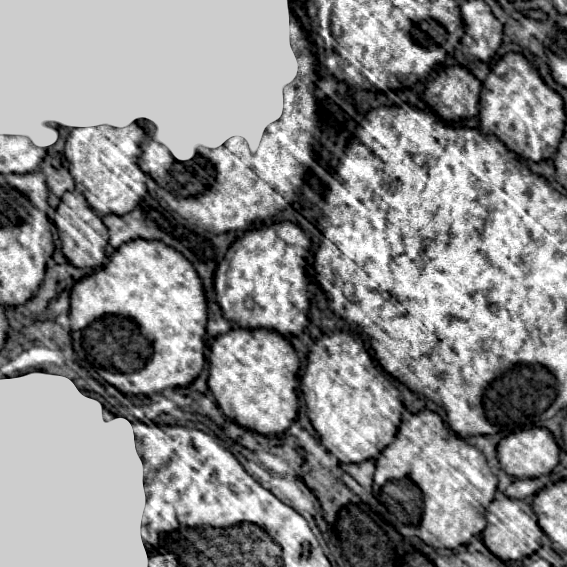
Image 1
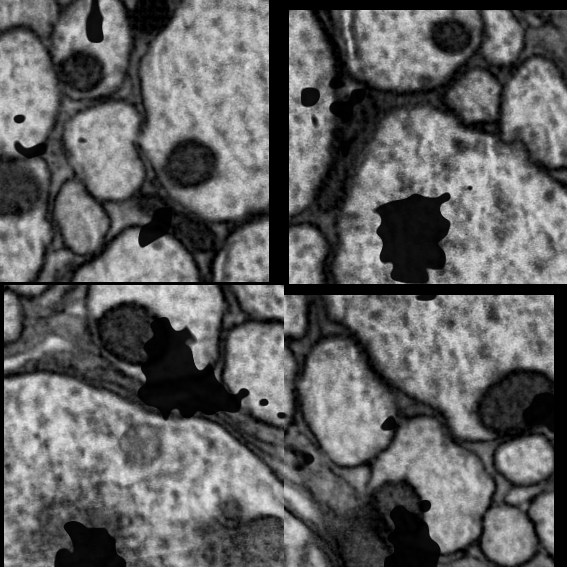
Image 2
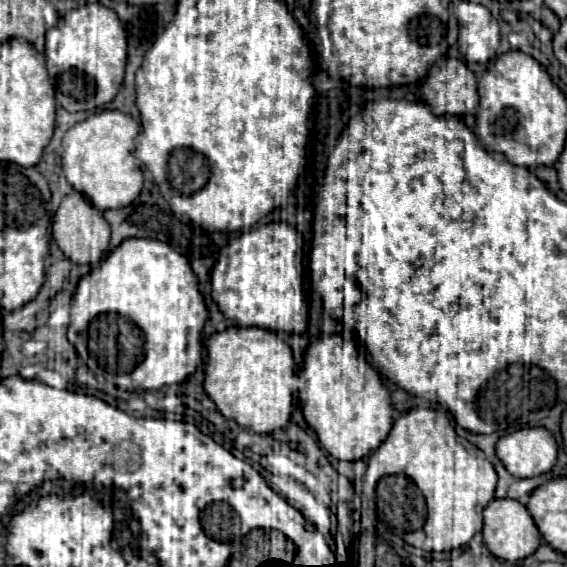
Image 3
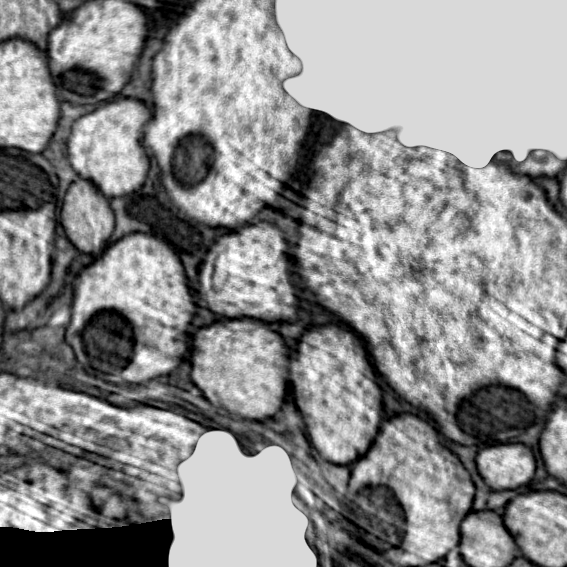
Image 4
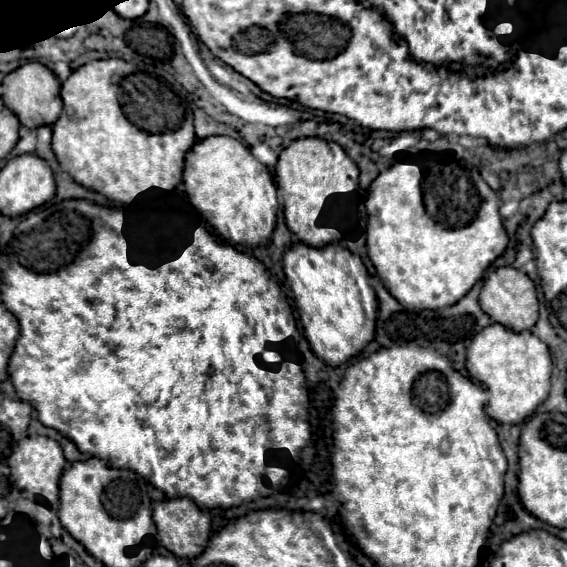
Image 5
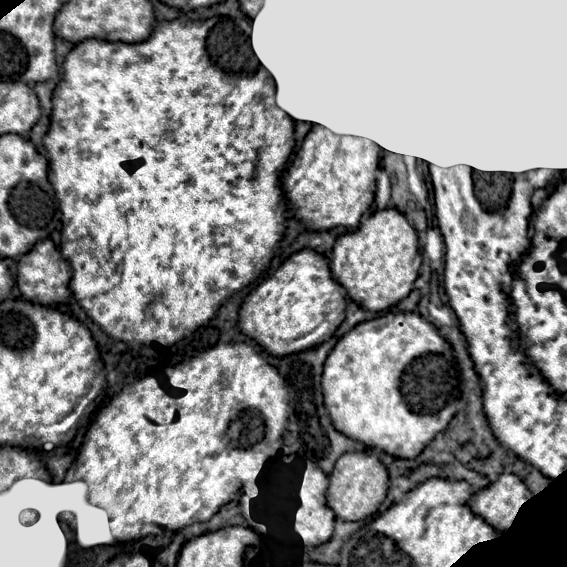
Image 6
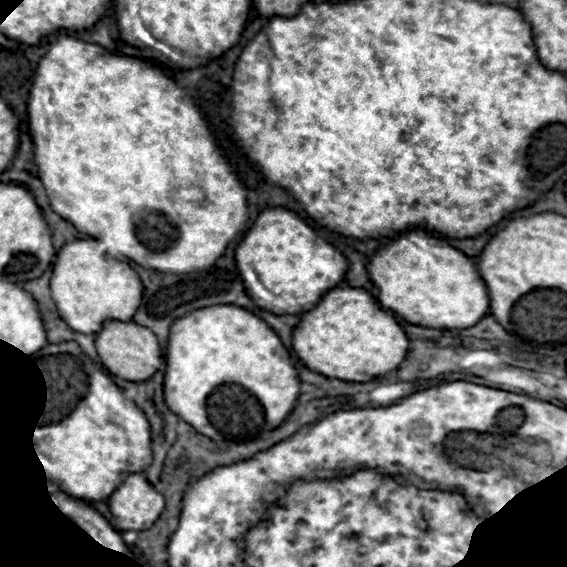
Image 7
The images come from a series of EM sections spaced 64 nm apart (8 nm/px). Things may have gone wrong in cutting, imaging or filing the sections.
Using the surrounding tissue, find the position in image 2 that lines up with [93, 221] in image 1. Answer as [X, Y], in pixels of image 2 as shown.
[93, 208]

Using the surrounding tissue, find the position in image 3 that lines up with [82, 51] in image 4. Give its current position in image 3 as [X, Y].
[76, 53]

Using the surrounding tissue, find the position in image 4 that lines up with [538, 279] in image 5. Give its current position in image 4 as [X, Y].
[57, 225]

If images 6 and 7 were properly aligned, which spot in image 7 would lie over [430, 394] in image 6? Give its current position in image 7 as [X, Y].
[225, 414]

